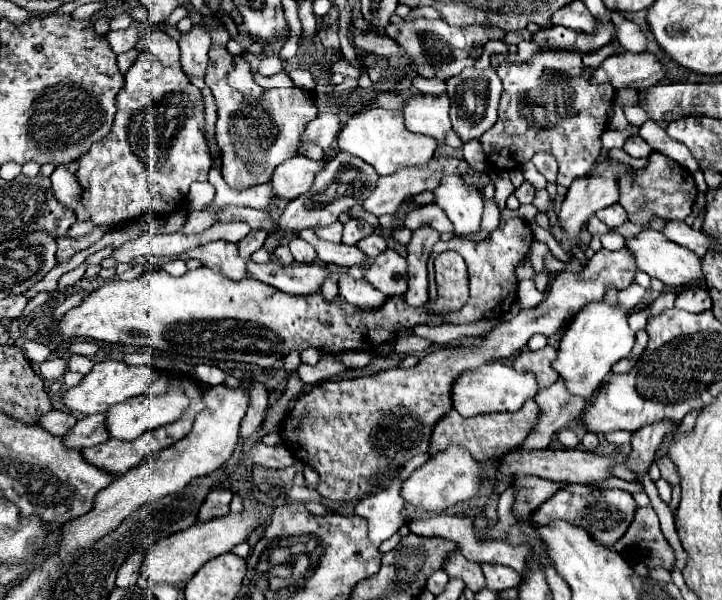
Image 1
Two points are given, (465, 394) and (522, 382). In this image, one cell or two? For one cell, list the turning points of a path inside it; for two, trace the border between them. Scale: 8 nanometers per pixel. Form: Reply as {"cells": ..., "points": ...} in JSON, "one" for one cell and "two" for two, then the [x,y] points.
{"cells":"one","points":[[493,381]]}

